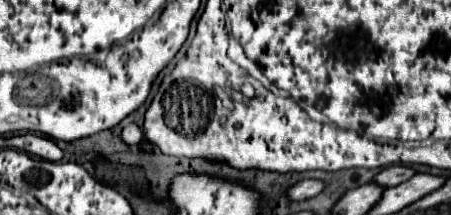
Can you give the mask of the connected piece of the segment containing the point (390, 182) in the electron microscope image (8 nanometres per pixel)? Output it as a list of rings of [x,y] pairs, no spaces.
[[[392,166],[392,168],[382,170],[382,172],[374,178],[374,182],[390,188],[390,186],[396,186],[396,184],[408,180],[412,174],[416,174],[416,170],[412,170],[412,168],[408,168],[408,166]]]

